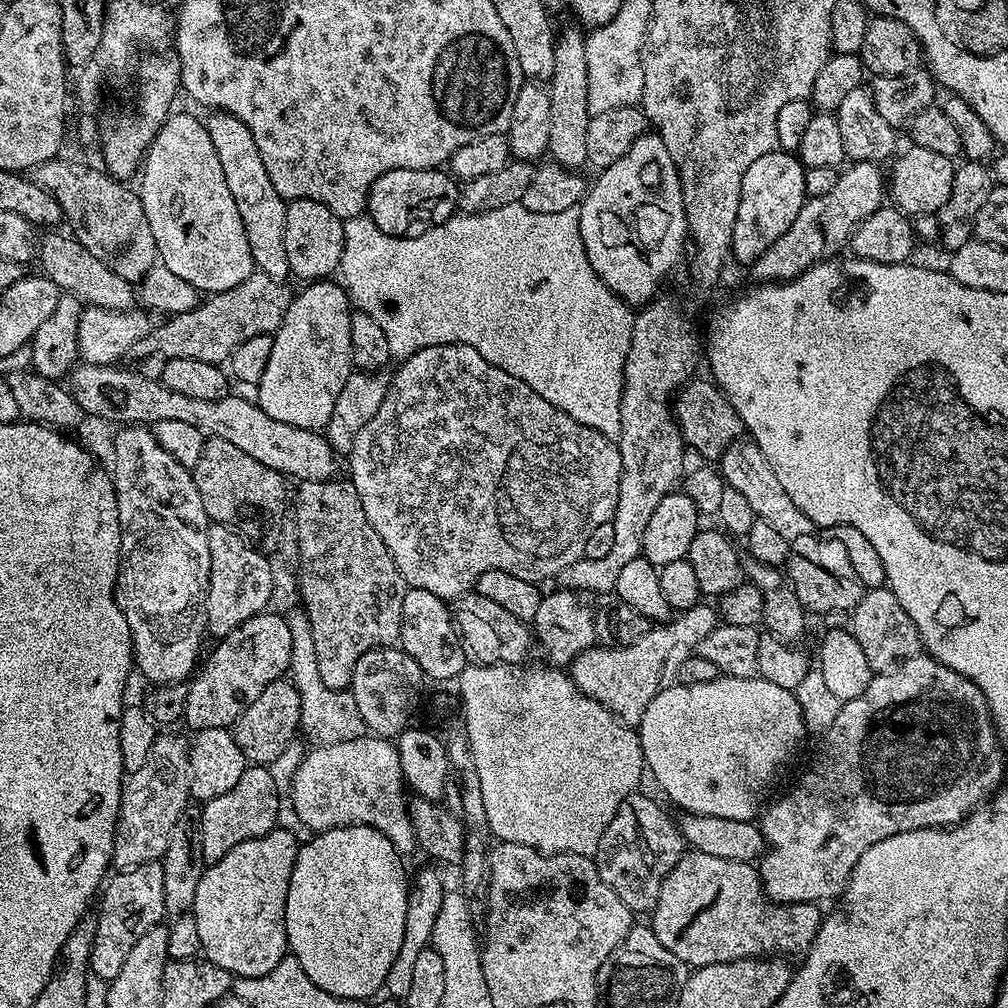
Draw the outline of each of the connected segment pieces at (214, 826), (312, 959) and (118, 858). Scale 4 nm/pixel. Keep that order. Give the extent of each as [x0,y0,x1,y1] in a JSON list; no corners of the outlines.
[[198,766,280,865],[286,824,409,1001],[111,730,190,870]]

